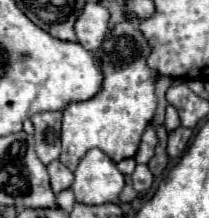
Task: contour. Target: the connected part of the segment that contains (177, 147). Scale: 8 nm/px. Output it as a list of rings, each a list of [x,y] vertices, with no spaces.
[[[178,126],[176,130],[172,130],[172,132],[168,134],[168,156],[170,156],[170,158],[182,156],[182,152],[186,150],[190,138],[192,138],[192,130],[190,130],[190,128]]]

